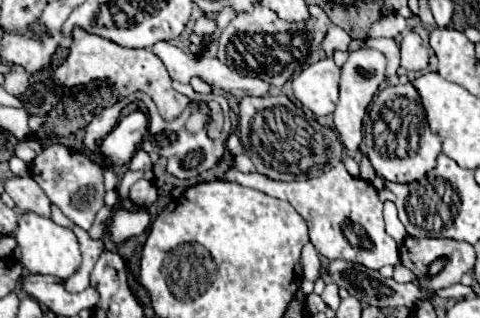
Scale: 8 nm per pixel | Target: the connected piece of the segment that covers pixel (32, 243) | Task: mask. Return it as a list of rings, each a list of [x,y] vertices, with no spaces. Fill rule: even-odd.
[[[26,211],[16,229],[16,243],[22,251],[22,265],[30,273],[40,273],[40,275],[54,275],[68,279],[80,265],[80,249],[78,249],[78,239],[72,229],[56,225],[50,217]]]

